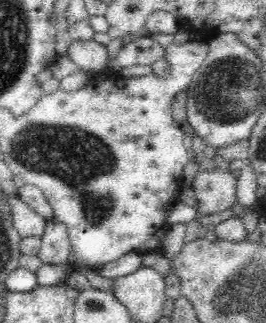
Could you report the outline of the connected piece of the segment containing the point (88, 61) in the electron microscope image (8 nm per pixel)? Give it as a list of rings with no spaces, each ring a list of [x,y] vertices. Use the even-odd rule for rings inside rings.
[[[91,40],[71,41],[68,48],[68,57],[80,68],[80,70],[87,71],[89,74],[95,71],[101,72],[107,66],[107,47],[99,42]]]

